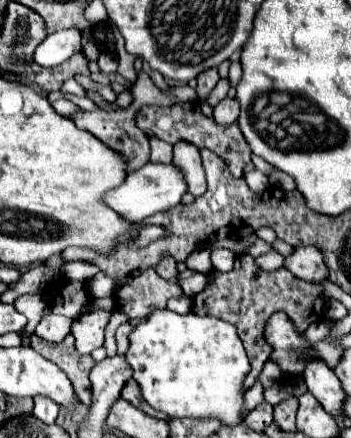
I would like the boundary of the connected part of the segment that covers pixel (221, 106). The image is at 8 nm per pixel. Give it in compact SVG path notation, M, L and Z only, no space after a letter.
M225 97L221 103L215 105L213 111L215 111L213 117L215 117L217 125L221 125L221 127L229 127L229 125L235 123L237 117L239 117L239 111L237 111L237 99L233 99L233 97Z

